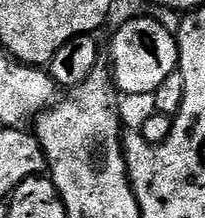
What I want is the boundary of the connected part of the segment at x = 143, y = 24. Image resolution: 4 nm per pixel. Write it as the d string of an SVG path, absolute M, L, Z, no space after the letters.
M134 17L114 33L110 41L110 62L114 88L119 94L154 93L178 67L178 39L154 17Z

